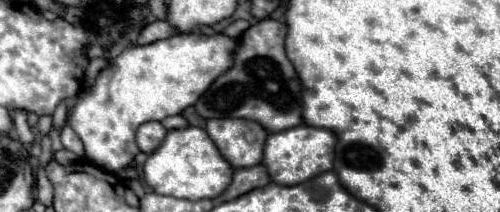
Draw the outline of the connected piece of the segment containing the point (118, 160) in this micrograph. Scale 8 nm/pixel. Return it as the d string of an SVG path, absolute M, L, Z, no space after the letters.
M203 33L173 35L173 37L169 37L169 39L155 41L155 43L149 43L149 45L127 47L127 49L123 49L115 59L107 61L107 65L99 71L97 79L89 85L89 89L83 91L83 93L79 93L75 105L69 109L69 117L67 117L69 127L77 133L77 137L79 137L79 139L83 141L83 145L85 145L85 155L87 155L87 159L93 161L93 163L97 163L97 165L107 167L109 171L119 171L119 169L127 167L127 165L133 161L133 157L139 153L139 147L137 147L137 143L135 143L137 127L139 127L141 123L147 123L147 121L163 121L163 119L169 117L169 115L179 115L185 107L193 105L193 101L197 101L197 97L201 97L201 93L205 93L205 89L209 89L209 85L213 83L213 77L219 77L221 73L225 73L225 69L229 69L229 49L233 49L233 41L237 41L237 39L231 39L231 37L225 37L225 35L217 35L217 37L207 37L207 35L203 35Z

